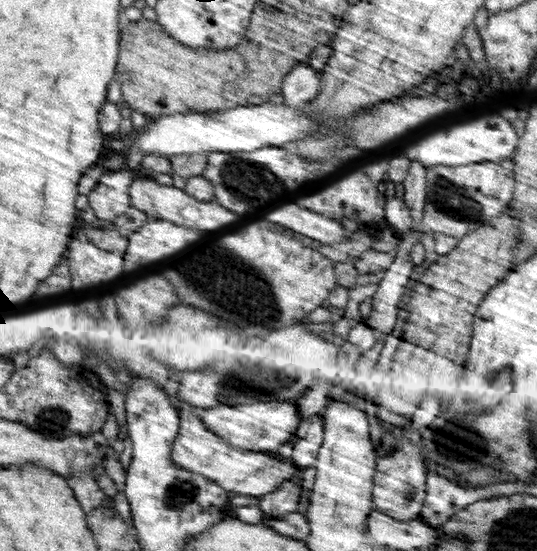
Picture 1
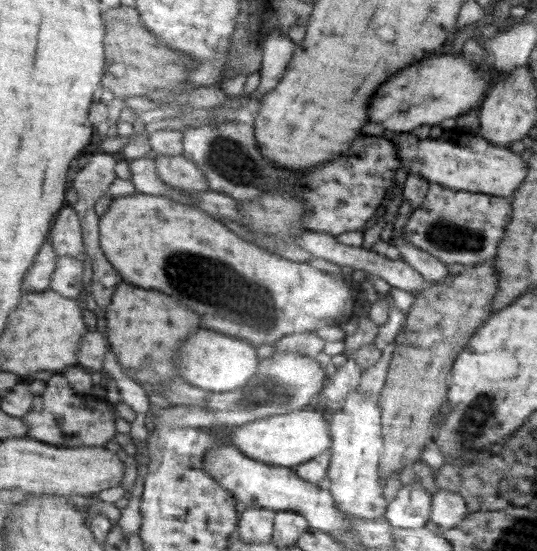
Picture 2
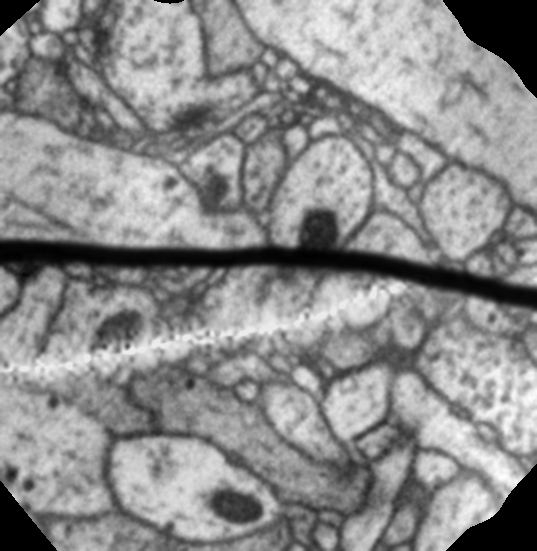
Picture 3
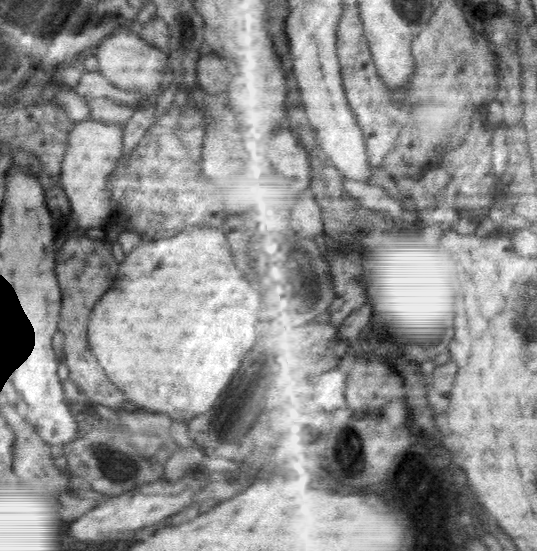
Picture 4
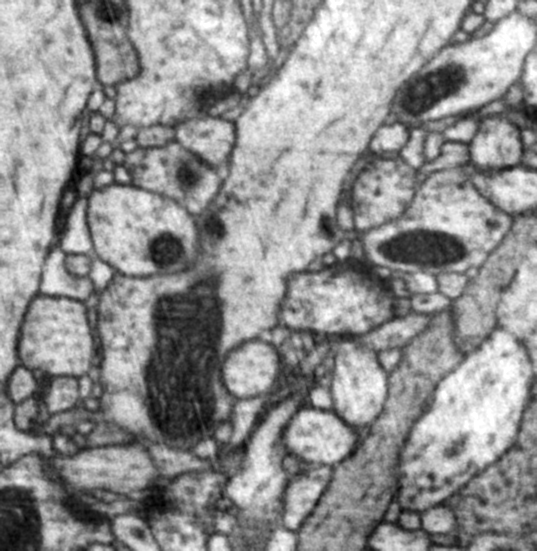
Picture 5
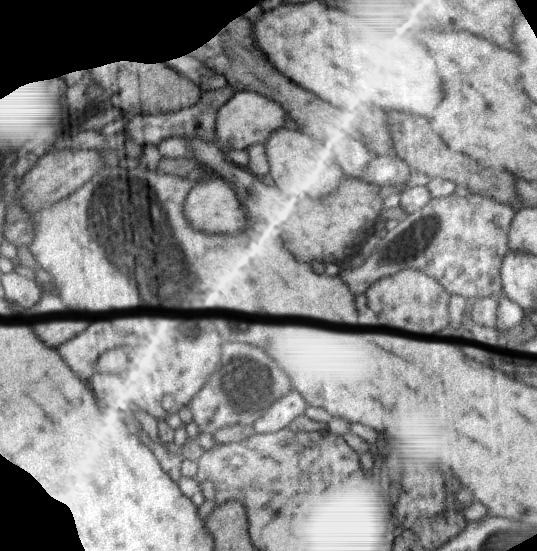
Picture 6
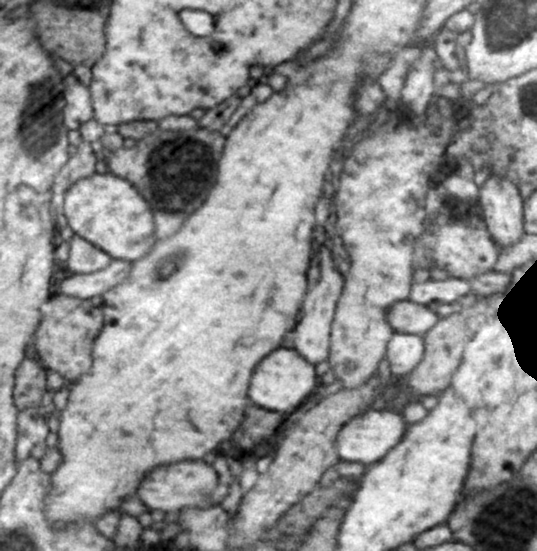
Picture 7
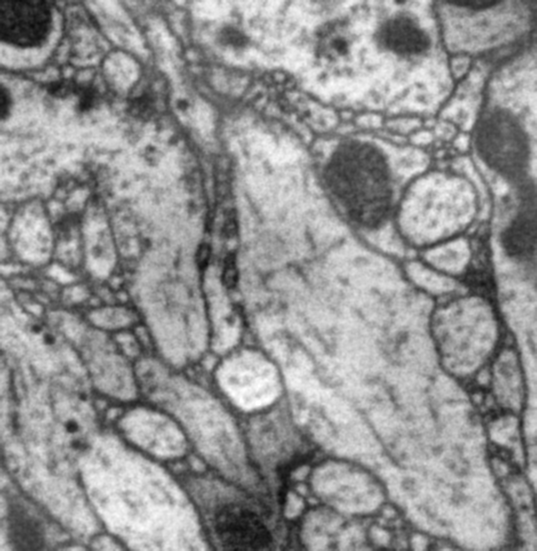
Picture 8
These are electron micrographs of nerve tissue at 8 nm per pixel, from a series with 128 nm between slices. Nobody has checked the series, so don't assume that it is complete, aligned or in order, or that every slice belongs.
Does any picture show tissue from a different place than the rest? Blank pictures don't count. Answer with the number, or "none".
4

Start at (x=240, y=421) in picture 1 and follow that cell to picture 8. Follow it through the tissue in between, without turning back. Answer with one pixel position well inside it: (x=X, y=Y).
(x=153, y=432)

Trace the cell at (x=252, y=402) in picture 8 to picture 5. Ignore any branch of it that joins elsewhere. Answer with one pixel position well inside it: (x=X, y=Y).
(x=251, y=368)

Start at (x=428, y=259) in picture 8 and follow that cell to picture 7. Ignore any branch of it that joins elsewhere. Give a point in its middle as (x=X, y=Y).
(x=85, y=259)

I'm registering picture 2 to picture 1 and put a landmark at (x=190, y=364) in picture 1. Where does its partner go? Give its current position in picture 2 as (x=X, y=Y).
(x=204, y=384)

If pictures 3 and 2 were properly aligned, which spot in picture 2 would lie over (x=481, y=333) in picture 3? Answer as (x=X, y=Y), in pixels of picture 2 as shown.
(x=168, y=471)

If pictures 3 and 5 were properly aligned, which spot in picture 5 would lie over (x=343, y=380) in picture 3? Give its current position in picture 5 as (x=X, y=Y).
(x=298, y=411)

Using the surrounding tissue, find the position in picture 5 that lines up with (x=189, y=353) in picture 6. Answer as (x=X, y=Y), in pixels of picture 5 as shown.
(x=146, y=223)

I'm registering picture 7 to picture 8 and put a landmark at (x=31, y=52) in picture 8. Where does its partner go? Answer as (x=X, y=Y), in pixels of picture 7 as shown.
(x=505, y=52)

